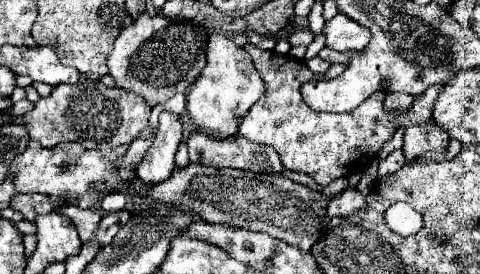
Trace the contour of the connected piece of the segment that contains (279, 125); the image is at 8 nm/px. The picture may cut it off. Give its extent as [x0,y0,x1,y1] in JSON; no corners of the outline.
[239,45,405,187]

